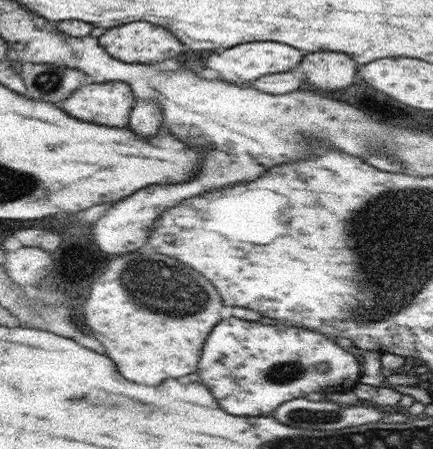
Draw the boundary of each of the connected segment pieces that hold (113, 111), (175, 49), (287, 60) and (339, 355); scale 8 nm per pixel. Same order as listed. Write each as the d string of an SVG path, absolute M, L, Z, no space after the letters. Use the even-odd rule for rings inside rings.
M120 81L106 84L85 84L76 89L64 102L64 112L94 124L124 128L134 106L130 86Z
M130 22L126 26L116 26L106 30L98 40L112 58L130 64L164 62L166 58L174 58L182 52L180 40L170 30L150 22Z
M246 42L230 50L224 50L222 54L212 54L206 60L205 66L218 72L220 77L228 80L228 83L249 86L252 82L258 81L258 78L265 77L266 74L296 70L302 57L304 56L298 50L282 42Z
M221 318L214 326L208 340L204 343L198 374L202 383L214 394L218 404L230 414L256 416L276 410L282 403L294 398L306 396L310 392L348 392L352 391L361 377L361 363L354 354L344 350L338 344L306 327L284 326L278 322L260 323L260 321L242 320L242 318ZM318 366L326 366L323 372Z

